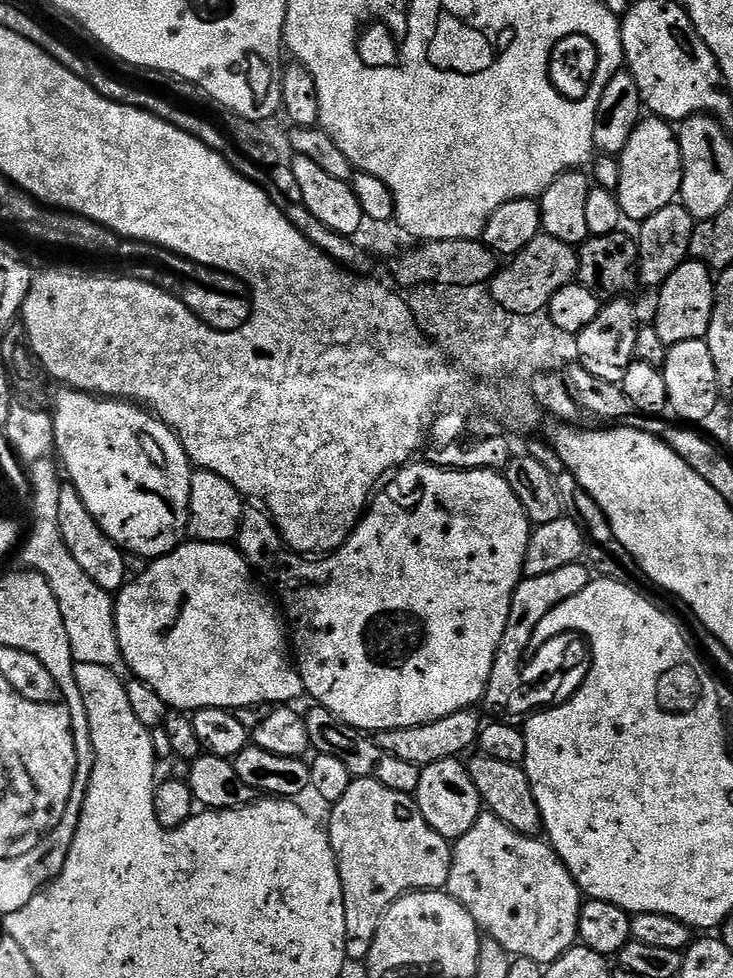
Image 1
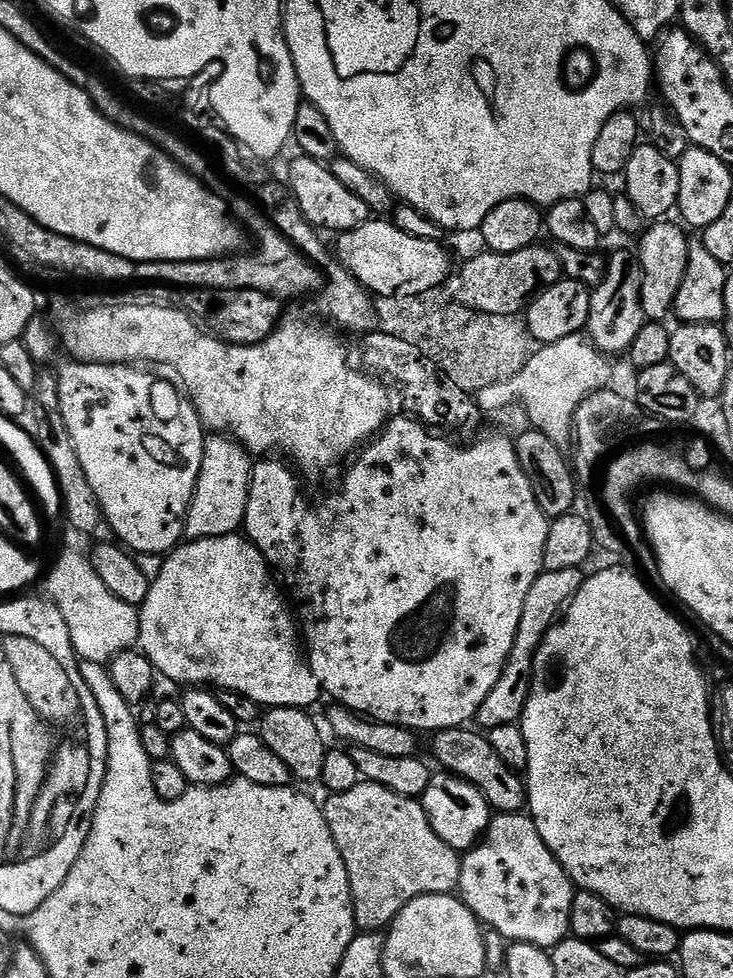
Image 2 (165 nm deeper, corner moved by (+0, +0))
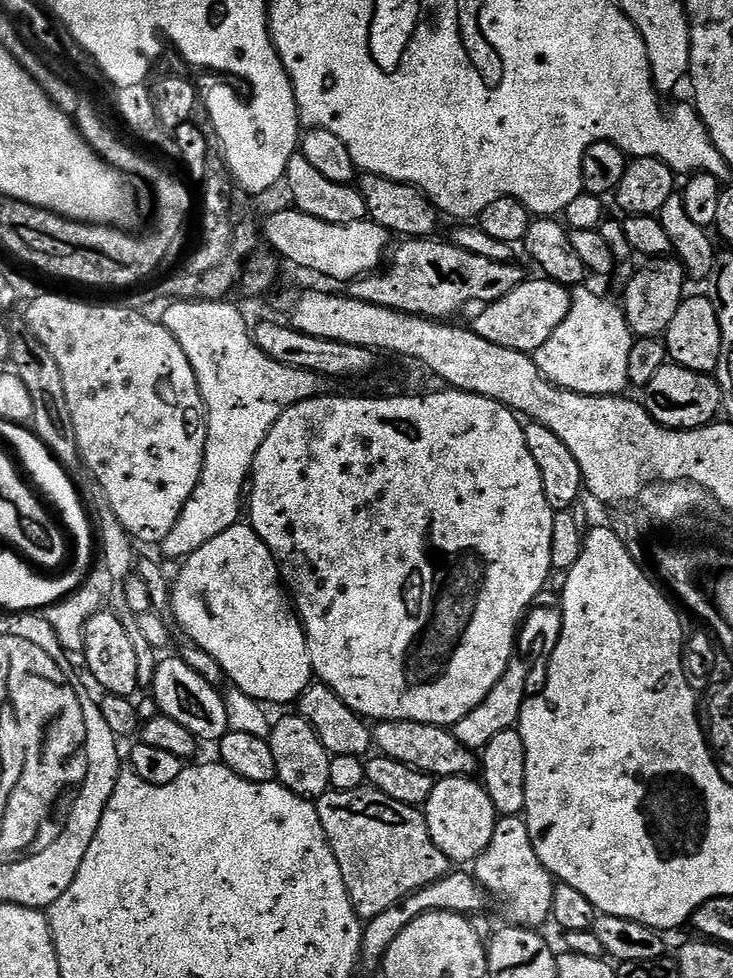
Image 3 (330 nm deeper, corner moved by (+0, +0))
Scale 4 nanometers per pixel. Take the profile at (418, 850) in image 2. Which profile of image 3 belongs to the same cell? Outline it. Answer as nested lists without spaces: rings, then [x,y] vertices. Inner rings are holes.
[[[371,786],[349,792],[329,790],[315,801],[315,805],[318,818],[322,822],[322,830],[326,830],[326,838],[334,850],[334,858],[338,858],[342,882],[346,882],[350,902],[361,921],[372,920],[378,914],[382,914],[382,910],[390,910],[390,906],[399,904],[420,888],[430,886],[448,875],[450,861],[446,854],[442,854],[442,850],[438,850],[438,846],[434,846],[428,823],[424,821],[424,813],[420,808],[394,802],[394,798],[386,798],[386,794]]]

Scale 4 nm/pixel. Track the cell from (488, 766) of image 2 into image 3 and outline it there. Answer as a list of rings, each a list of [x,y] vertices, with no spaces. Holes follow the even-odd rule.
[[[382,720],[372,728],[374,748],[381,756],[389,756],[403,764],[414,766],[433,778],[446,776],[471,777],[478,768],[478,756],[473,749],[462,746],[447,727],[439,724],[419,724],[409,720]]]

